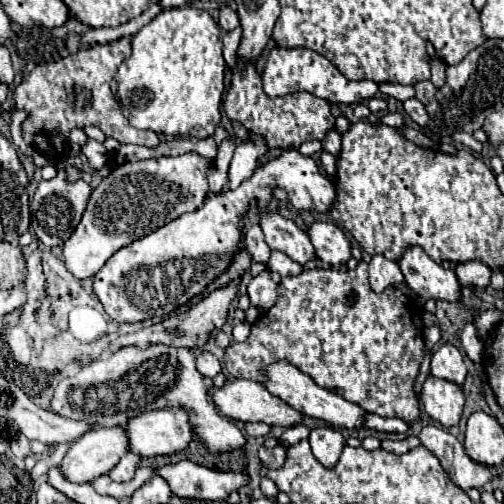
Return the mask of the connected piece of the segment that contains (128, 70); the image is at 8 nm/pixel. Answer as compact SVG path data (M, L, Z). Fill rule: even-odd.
M175 7L175 9L165 9L161 11L149 25L145 25L143 29L139 29L133 39L133 53L129 59L125 59L115 75L115 97L119 101L119 89L121 89L121 107L123 107L123 113L125 117L129 119L129 123L137 129L149 129L149 131L155 131L155 133L165 133L165 135L183 135L183 137L195 137L195 139L205 139L205 137L211 137L219 119L221 119L221 97L223 97L223 79L225 79L225 59L223 59L223 43L219 39L219 27L217 23L213 21L213 17L209 15L209 11L205 9L193 9L193 7Z

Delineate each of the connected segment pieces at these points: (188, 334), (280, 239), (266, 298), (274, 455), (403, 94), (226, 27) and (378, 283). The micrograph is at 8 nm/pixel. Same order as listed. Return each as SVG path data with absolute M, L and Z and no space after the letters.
M241 277L233 279L233 281L231 281L231 283L227 283L225 287L215 289L213 293L209 293L207 297L203 297L199 303L195 303L193 307L189 307L189 311L169 317L169 319L161 321L161 325L157 325L157 327L149 325L149 327L139 329L137 333L117 337L117 339L111 343L111 349L119 349L119 347L125 347L125 345L147 347L147 345L151 345L151 343L163 343L163 345L175 345L175 347L187 347L187 349L203 347L203 345L207 343L209 335L211 335L213 331L219 331L219 329L227 323L229 305L231 305L233 297L235 297L235 295L237 295L237 291L239 291L239 283L241 283Z
M263 211L261 213L261 229L265 233L265 241L271 249L283 251L299 265L315 259L315 247L307 233L295 225L295 221L285 219L279 213Z
M263 271L253 277L247 285L247 295L251 299L251 305L255 305L261 313L269 311L277 303L277 283L273 283L271 273Z
M275 445L273 449L267 449L267 447L261 447L259 449L259 457L261 457L261 463L265 467L281 467L285 463L285 447L283 445Z
M382 83L379 85L379 90L387 97L393 97L401 102L415 97L415 90L411 85L405 86L397 83Z
M223 7L223 9L221 9L221 15L219 15L219 27L221 27L223 31L233 31L233 29L237 29L237 27L239 27L239 17L237 17L237 13L235 13L233 9L229 9L229 7Z
M373 255L369 263L369 283L375 293L385 291L387 287L395 287L403 283L403 273L397 265L397 261L391 261L383 255Z

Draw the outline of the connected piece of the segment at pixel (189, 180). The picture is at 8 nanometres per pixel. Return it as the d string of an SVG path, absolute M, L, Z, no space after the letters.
M185 153L179 157L159 157L159 159L147 159L137 163L125 163L125 167L117 167L115 171L111 171L91 193L81 223L63 245L63 263L67 271L73 273L77 279L93 277L105 265L105 261L121 247L153 233L155 229L159 229L159 223L165 225L165 221L169 223L171 219L183 213L199 209L209 189L207 171L209 171L209 163L201 159L201 155L193 155L193 153Z

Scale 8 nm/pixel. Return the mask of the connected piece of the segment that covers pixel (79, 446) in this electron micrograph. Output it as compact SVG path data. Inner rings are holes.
M121 425L115 427L103 427L97 431L89 431L83 437L79 437L71 449L67 451L65 459L61 461L61 469L65 471L65 477L73 483L91 483L97 477L109 473L119 461L121 457L129 451L129 437L127 431Z

